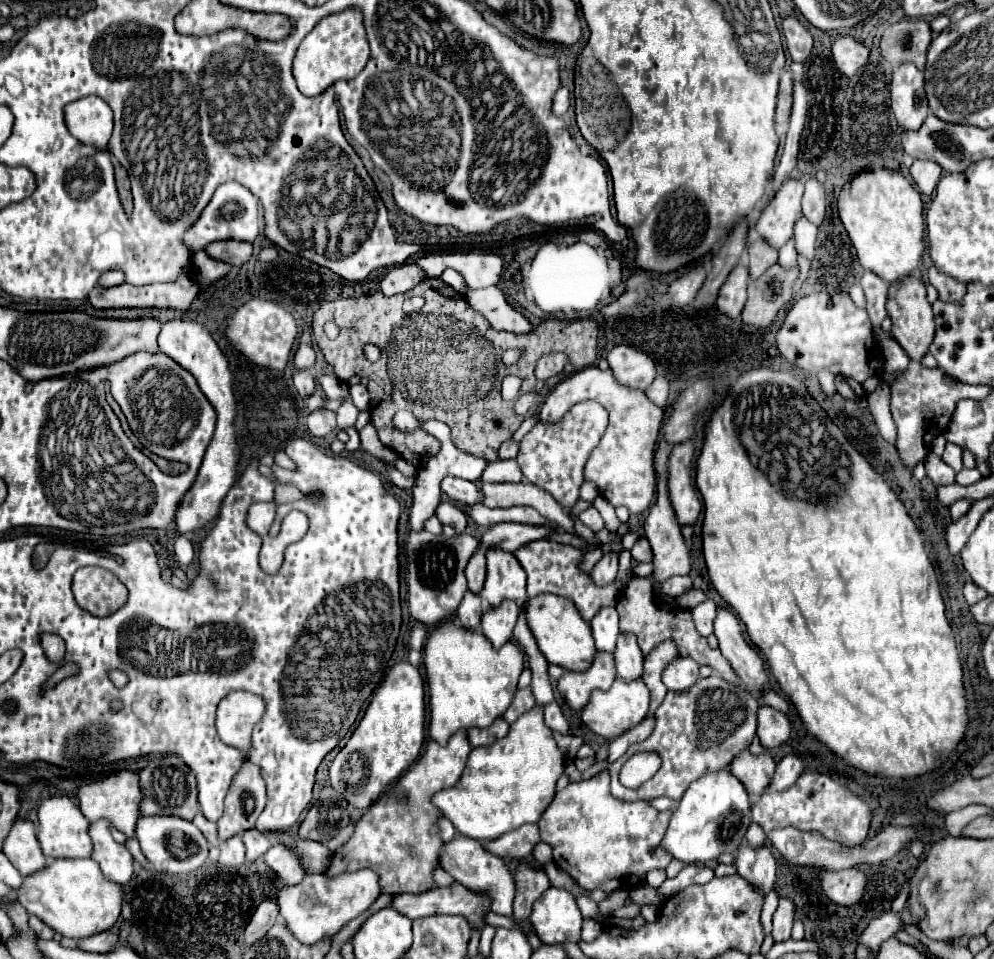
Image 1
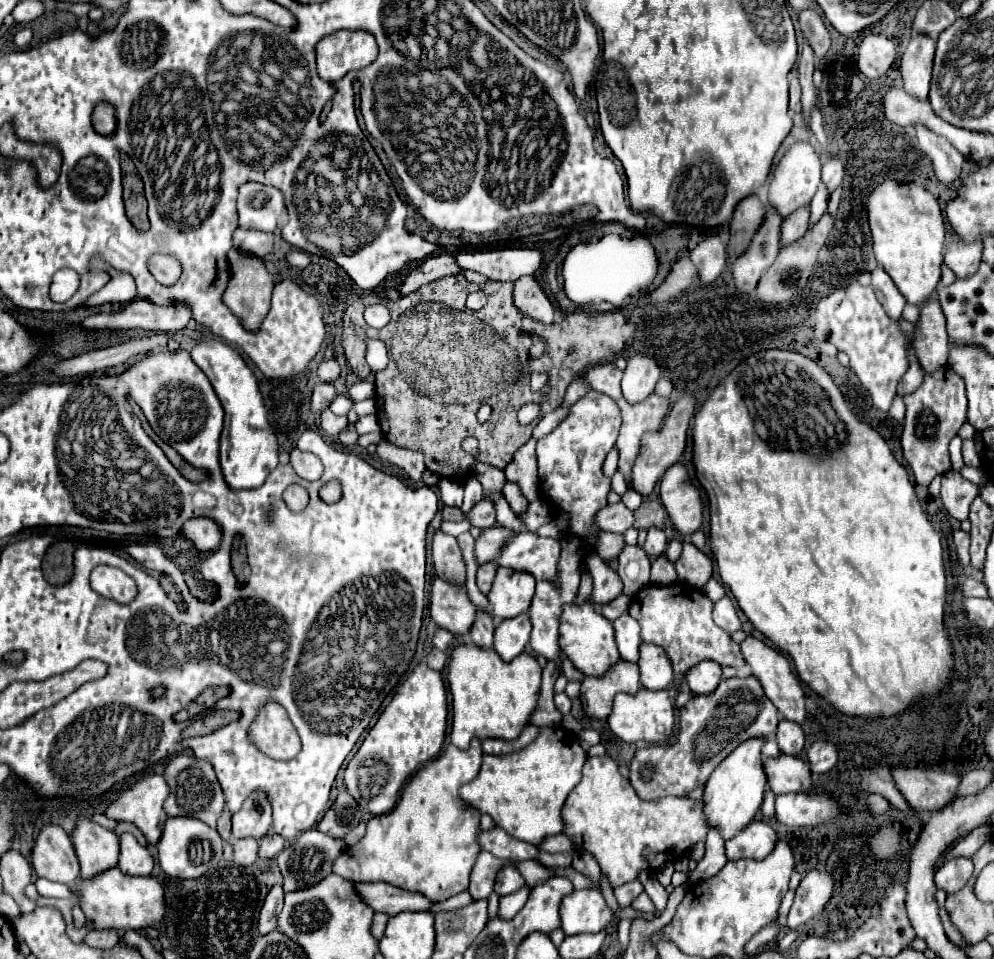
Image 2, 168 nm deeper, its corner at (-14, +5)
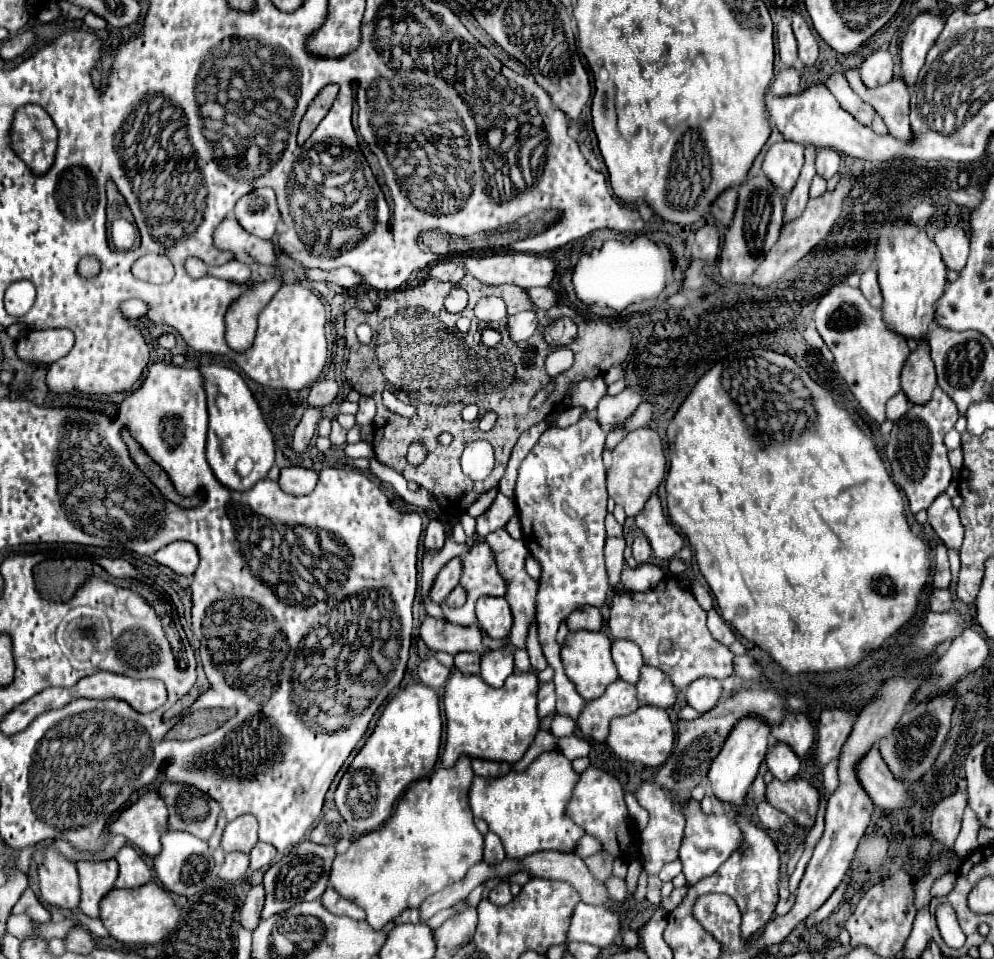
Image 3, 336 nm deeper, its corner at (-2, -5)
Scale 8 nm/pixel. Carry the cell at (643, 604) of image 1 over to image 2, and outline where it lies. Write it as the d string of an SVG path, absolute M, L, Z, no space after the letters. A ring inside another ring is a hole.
M680 581L666 587L648 585L640 589L634 595L628 613L640 623L642 641L660 645L668 653L674 673L686 675L704 659L716 661L722 667L738 667L738 643L734 643L732 637L712 621L712 609L714 603L700 589L692 589L692 585Z

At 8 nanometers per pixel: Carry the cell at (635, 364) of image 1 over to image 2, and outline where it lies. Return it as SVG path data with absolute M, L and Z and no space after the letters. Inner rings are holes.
M634 355L628 359L628 367L622 377L622 393L628 403L644 401L652 391L656 381L660 379L660 367L656 361L644 355Z

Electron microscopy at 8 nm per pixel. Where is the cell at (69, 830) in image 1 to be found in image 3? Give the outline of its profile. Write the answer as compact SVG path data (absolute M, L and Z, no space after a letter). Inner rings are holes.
M116 859L106 861L78 861L80 875L80 911L88 917L98 917L98 903L114 887L118 875Z

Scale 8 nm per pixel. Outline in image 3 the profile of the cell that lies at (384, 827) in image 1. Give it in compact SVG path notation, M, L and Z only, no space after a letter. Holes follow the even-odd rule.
M460 755L454 767L438 767L436 771L432 771L432 775L412 783L406 789L396 805L394 815L380 829L360 835L352 841L350 849L344 855L336 855L330 873L330 885L342 897L352 899L366 909L366 921L372 929L382 929L408 907L418 909L426 897L442 891L454 881L460 881L466 871L482 859L484 837L476 829L472 811L468 807L468 789L472 777L474 773L468 755Z

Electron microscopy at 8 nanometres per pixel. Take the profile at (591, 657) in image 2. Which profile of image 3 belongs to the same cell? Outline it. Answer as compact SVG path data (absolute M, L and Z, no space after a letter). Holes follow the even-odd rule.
M572 631L562 645L562 663L568 679L576 685L576 691L588 701L600 697L606 687L618 679L618 671L610 657L610 637L602 631Z

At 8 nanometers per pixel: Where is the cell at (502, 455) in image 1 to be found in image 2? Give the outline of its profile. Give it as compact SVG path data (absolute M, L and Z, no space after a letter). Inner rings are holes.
M558 407L556 411L552 411L552 413L548 413L548 415L544 415L542 419L540 419L540 423L534 427L534 433L532 433L532 437L536 437L536 439L542 439L544 435L548 435L564 417L568 415L568 407Z

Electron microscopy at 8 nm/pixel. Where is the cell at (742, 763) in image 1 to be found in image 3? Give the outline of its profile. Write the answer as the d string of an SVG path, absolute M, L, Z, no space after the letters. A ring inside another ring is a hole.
M796 777L788 783L780 783L778 779L774 779L766 785L766 799L776 809L792 817L798 825L808 829L814 825L820 793L808 781Z

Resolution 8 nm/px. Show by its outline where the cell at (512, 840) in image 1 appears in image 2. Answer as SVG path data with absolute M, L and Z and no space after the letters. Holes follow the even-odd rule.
M556 835L540 843L540 849L548 849L548 853L560 853L560 851L572 851L572 839L566 835Z

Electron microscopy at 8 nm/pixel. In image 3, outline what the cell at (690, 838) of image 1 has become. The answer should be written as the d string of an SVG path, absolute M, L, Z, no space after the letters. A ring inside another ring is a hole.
M742 719L732 729L732 733L724 743L724 749L712 761L712 767L708 771L710 789L718 801L728 803L732 807L744 805L748 789L758 775L758 767L764 761L764 755L768 749L768 735L770 735L770 727L766 723L760 723L760 719Z

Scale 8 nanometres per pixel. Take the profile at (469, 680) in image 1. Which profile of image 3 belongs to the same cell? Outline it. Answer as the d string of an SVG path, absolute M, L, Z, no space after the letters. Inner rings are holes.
M454 669L444 687L446 745L442 765L452 767L462 753L490 761L520 761L534 741L540 723L536 715L536 693L538 677L534 671L512 673L502 687L494 689L488 687L480 675L460 675L460 671Z

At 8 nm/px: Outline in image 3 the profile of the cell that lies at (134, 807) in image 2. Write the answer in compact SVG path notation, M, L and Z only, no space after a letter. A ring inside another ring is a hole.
M148 791L126 807L108 829L114 835L124 835L146 855L156 857L160 853L160 835L168 831L166 803L156 791Z

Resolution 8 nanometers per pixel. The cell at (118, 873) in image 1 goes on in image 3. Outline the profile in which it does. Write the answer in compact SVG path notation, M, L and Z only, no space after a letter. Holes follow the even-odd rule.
M124 845L116 853L116 861L120 865L116 887L130 889L130 887L146 885L150 881L150 869L146 867L146 863L142 861L142 857L130 845Z

